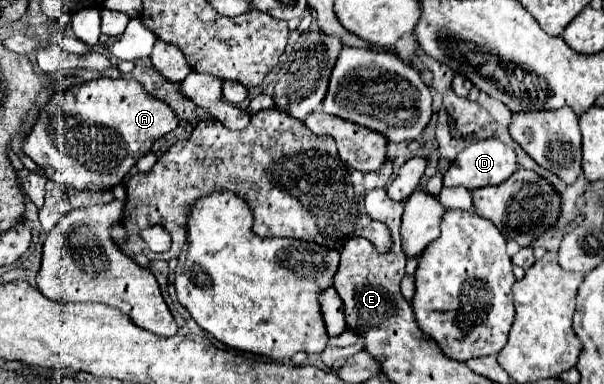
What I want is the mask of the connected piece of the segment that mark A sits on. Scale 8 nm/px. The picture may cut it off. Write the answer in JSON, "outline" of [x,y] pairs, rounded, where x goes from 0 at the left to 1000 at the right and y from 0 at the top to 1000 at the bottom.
{"outline":[[[104,201],[91,206],[88,263],[68,279],[51,346],[35,367],[38,398],[51,409],[65,435],[71,435],[75,456],[94,477],[147,497],[187,492],[194,477],[204,471],[204,461],[227,424],[227,414],[250,393],[253,372],[263,357],[293,331],[293,305],[286,284],[276,268],[243,247],[240,232],[220,206],[167,201],[121,227],[104,227],[104,211]]]}

